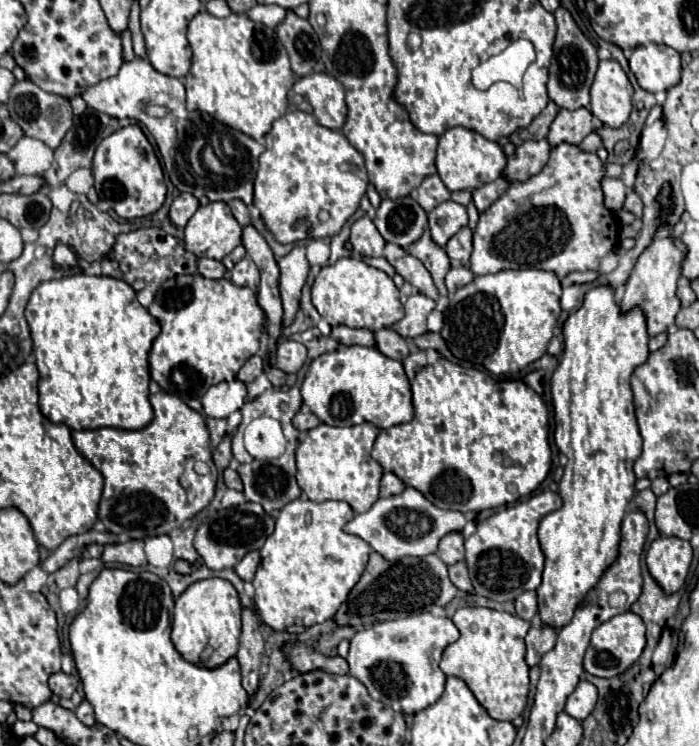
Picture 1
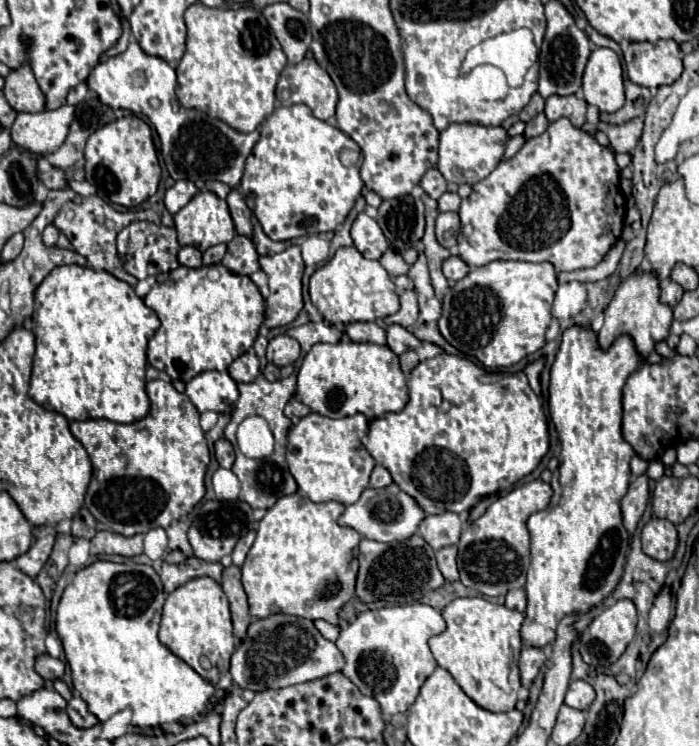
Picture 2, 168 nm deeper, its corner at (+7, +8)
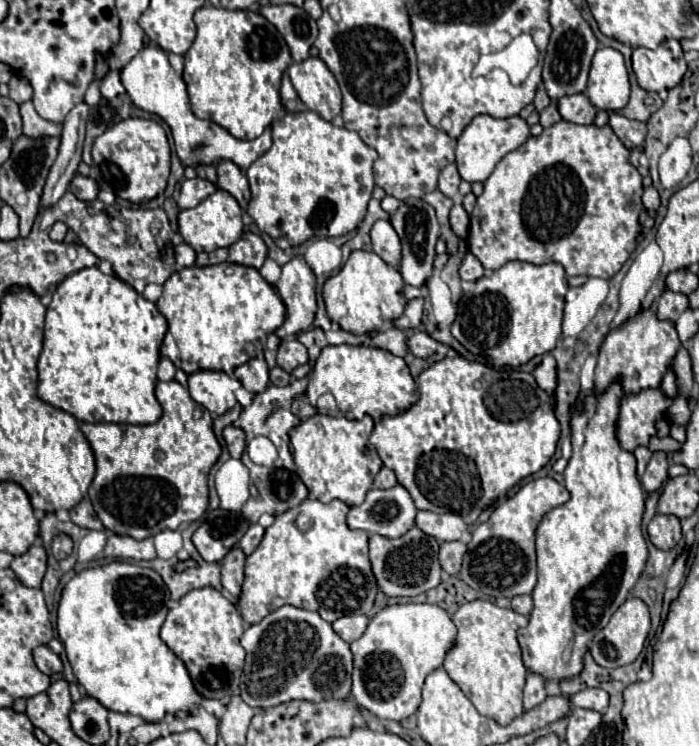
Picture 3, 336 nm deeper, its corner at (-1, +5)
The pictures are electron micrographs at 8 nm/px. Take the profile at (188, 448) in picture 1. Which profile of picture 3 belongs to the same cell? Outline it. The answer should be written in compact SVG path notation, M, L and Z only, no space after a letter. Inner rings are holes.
M158 381L156 395L162 405L162 417L152 425L80 423L96 457L96 477L88 489L92 507L108 531L134 539L154 537L158 531L178 529L182 523L200 519L208 507L208 473L220 457L220 443L212 431L212 417L206 407L190 397L186 387L178 381Z

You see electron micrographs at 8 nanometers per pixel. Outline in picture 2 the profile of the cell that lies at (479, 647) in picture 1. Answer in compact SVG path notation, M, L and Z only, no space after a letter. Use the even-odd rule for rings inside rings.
M456 598L444 610L446 632L430 638L430 650L440 668L448 670L464 694L490 712L514 710L520 696L518 658L522 650L520 626L524 614L484 598Z

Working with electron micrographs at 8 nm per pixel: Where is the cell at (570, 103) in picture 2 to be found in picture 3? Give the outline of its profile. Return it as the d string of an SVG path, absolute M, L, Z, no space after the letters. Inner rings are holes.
M584 93L558 99L558 111L562 119L580 125L592 125L596 117L596 107L590 103L590 99Z

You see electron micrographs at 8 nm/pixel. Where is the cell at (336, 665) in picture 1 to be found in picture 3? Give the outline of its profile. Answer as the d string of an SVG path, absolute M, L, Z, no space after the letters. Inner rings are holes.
M284 605L260 623L250 625L242 639L246 649L246 665L242 675L242 699L250 707L274 707L292 699L318 701L340 699L350 695L352 687L352 653L350 645L342 641L332 625L316 611Z

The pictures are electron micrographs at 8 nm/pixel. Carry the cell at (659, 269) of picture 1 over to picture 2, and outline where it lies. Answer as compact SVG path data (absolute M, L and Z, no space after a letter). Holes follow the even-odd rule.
M642 272L642 274L630 274L616 290L612 302L608 304L604 312L604 326L598 332L598 344L602 350L610 348L610 344L622 336L628 334L634 340L636 352L642 362L646 362L648 354L654 350L656 342L666 340L672 324L672 308L660 302L660 288L658 288L658 276L654 272Z

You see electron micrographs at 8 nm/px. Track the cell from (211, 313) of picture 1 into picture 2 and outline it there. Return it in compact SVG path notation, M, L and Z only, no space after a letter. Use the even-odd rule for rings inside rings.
M218 264L220 278L214 282L208 278L208 266L200 268L186 268L178 266L172 272L160 274L156 284L144 298L144 304L152 308L160 318L160 328L148 342L148 362L150 366L166 372L172 380L190 382L196 374L204 370L218 370L224 372L238 356L242 356L248 348L252 348L258 328L264 322L264 298L258 286L248 276L238 276L230 272L226 266Z

